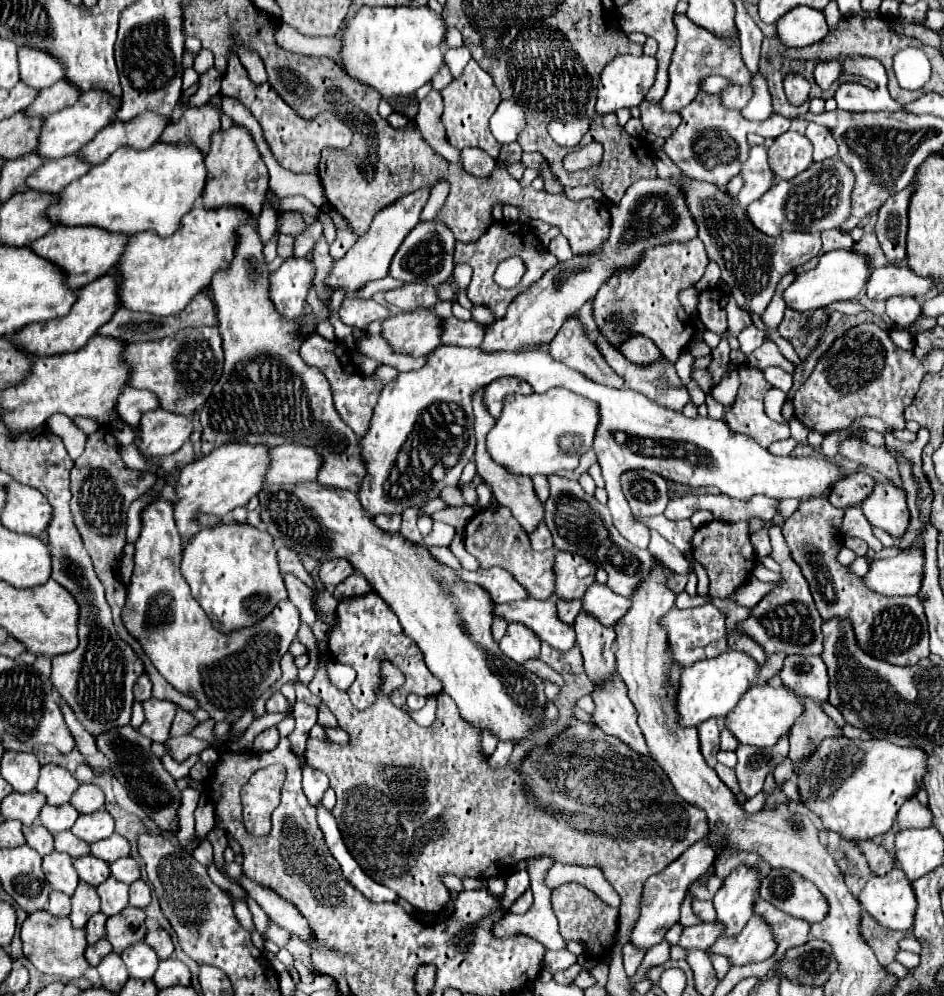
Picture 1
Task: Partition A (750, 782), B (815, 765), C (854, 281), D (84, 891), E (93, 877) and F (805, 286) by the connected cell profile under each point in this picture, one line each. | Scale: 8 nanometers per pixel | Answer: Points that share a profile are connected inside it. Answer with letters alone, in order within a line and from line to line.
A
B
C F
D
E

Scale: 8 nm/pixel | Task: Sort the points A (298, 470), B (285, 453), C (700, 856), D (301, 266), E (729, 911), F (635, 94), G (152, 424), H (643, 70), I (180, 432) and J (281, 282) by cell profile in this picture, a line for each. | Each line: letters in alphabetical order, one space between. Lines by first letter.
A B
C
D J
E
F H
G I

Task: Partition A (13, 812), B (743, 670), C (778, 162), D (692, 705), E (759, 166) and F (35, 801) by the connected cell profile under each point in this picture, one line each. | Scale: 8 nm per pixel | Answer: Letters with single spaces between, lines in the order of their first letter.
A F
B D
C
E

